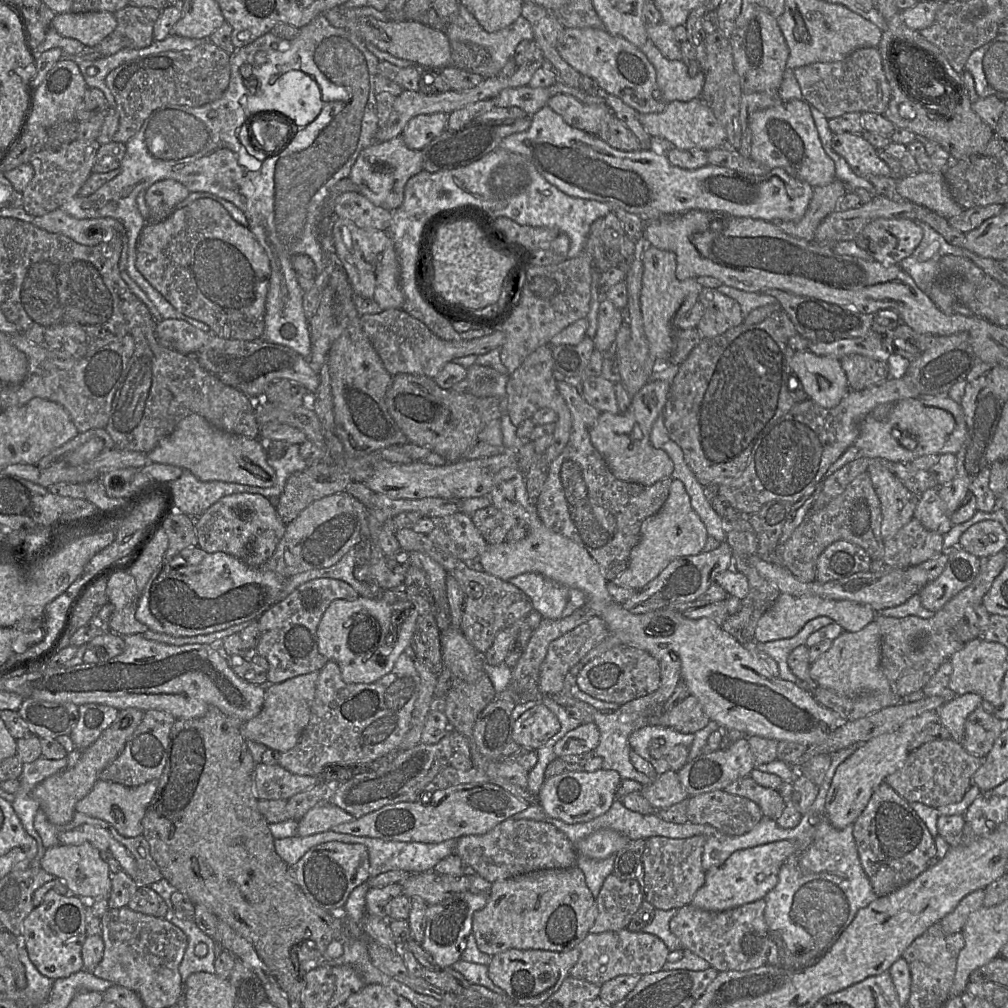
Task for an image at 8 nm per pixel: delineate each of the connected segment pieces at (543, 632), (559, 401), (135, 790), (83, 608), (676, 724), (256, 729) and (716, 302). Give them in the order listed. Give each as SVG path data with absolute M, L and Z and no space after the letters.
M585 604L581 608L575 610L571 615L559 620L543 618L539 626L533 630L532 636L530 637L525 650L522 652L515 666L512 668L511 682L508 686L508 697L510 697L516 704L526 703L533 700L540 701L541 692L539 689L539 676L549 644L595 615L596 613L594 610Z
M549 345L538 347L509 375L506 391L507 414L516 427L526 419L532 418L542 408L549 408L555 412L555 430L552 442L544 453L544 463L550 465L559 456L569 440L572 419L571 412L557 388L556 372Z
M97 780L91 791L75 805L75 810L90 817L110 823L124 837L141 835L141 820L151 802L159 780L152 780L138 786L125 786L108 780Z
M108 579L99 580L91 585L81 597L73 611L69 627L60 643L59 649L70 645L69 641L72 634L80 627L86 625L108 603L106 594L107 581Z
M689 695L661 716L649 717L649 724L670 727L681 733L693 733L707 726L710 719L704 712L699 700Z
M319 671L299 675L282 683L268 684L260 713L244 723L241 734L246 741L254 741L280 753L293 748L309 722Z
M702 287L699 301L704 307L704 314L696 328L699 330L702 339L721 335L729 329L742 324L744 321L745 317L742 314L739 303L716 288Z

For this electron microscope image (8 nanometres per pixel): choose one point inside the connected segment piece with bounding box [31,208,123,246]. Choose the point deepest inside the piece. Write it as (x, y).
(91, 231)

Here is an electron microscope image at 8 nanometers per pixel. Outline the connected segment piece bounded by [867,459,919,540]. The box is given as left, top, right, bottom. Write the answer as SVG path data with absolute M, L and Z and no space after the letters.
M873 459L867 472L880 500L881 535L888 540L914 517L919 496L907 489L882 460Z

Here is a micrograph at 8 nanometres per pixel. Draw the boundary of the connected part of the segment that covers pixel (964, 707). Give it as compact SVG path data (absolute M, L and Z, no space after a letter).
M975 693L956 696L937 711L939 722L950 732L951 738L961 743L964 738L964 725L967 717L982 703L982 697Z

